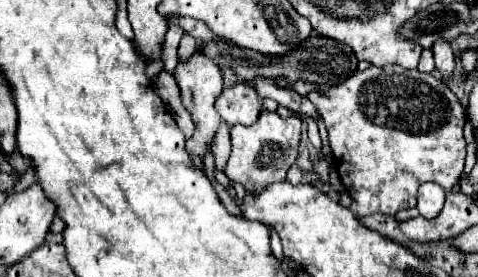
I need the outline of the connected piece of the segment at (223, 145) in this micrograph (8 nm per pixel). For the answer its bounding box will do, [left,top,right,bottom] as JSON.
[211,122,231,170]

